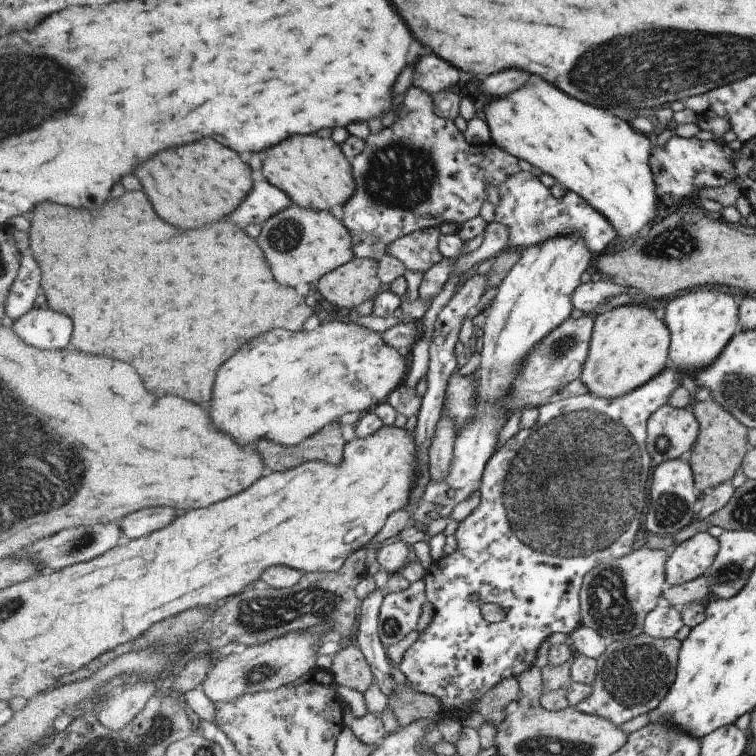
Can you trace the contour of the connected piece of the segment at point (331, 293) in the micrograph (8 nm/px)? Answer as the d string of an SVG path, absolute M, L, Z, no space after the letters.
M355 257L315 283L327 301L339 308L355 308L367 300L375 300L385 288L380 276L380 259Z

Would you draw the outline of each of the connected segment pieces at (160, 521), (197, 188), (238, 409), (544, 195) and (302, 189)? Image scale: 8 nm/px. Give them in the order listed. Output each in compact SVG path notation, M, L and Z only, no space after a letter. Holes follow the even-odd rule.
M149 508L126 516L120 522L126 540L133 540L158 531L159 528L165 528L171 520L175 520L173 508Z
M203 138L199 142L159 152L157 156L143 162L135 170L135 174L143 182L157 214L163 220L177 224L179 228L213 224L223 216L235 212L251 194L258 177L237 152L213 138Z
M324 321L309 332L289 332L277 328L245 344L245 348L241 348L241 352L237 352L225 368L221 368L211 412L217 426L229 434L235 434L241 444L251 444L255 438L271 438L281 442L281 446L295 446L347 412L362 415L376 408L389 398L395 388L399 388L409 370L410 358L404 350L387 344L382 332L367 330L355 322Z
M519 172L507 178L507 182L499 187L500 202L494 208L494 222L509 227L508 246L510 248L531 248L547 242L557 236L583 236L587 240L587 248L599 257L614 247L618 239L617 230L613 224L595 210L583 196L568 190L561 198L555 198L551 190L541 180L530 172ZM502 213L502 214L501 214Z
M293 136L293 140L285 140L285 144L277 144L277 148L267 150L261 162L260 176L283 190L295 205L303 208L333 210L333 206L342 206L351 200L357 188L352 161L345 156L341 144L336 144L331 138Z

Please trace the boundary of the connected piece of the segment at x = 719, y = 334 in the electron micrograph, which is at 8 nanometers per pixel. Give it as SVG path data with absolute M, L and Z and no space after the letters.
M705 286L697 292L687 292L665 304L663 311L665 324L671 330L670 366L679 374L689 376L703 368L713 366L725 350L725 344L740 332L740 308L735 305L733 296L719 286Z

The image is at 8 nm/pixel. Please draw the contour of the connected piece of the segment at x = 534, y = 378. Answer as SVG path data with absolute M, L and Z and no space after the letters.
M581 315L578 318L568 318L555 328L531 354L525 358L523 372L513 384L513 392L509 398L509 417L517 410L524 410L529 406L541 408L547 403L551 403L554 397L558 397L557 392L561 392L567 384L574 380L581 379L583 367L589 358L589 351L593 340L593 333L596 331L596 317Z

